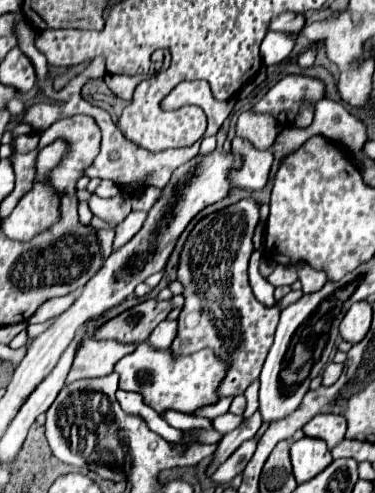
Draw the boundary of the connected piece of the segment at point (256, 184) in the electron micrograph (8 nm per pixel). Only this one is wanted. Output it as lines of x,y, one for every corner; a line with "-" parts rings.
239,137
232,140
231,151
243,155
243,167
231,173
231,181
241,189
251,189
251,191
263,189
273,165
273,153
269,149
259,151

